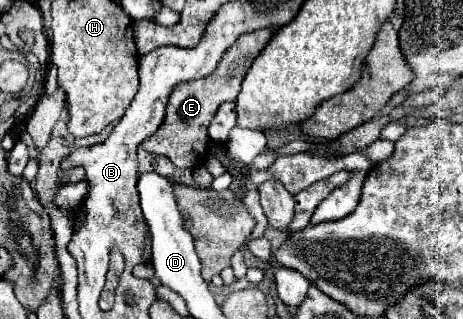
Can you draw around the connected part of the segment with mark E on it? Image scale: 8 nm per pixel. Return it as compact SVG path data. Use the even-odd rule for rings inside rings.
M259 29L255 33L245 33L237 39L237 43L227 49L223 61L205 79L199 81L185 81L183 85L175 87L175 93L171 93L171 99L167 103L165 121L163 125L155 131L153 137L145 139L141 145L145 151L153 155L163 155L173 161L175 167L181 169L193 169L199 165L199 161L205 157L207 149L207 125L217 113L217 107L225 101L235 101L239 91L241 91L241 81L251 67L253 59L259 55L259 51L265 47L265 43L271 39L273 31L271 29Z

